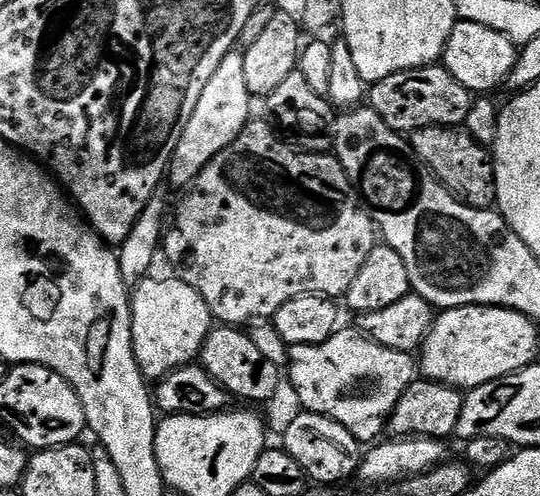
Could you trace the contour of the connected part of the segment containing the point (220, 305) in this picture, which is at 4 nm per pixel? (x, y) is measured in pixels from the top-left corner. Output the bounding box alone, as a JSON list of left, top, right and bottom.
[161,121,377,325]

